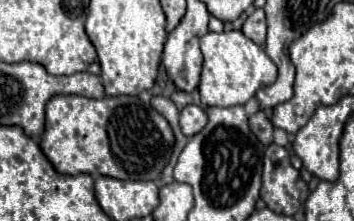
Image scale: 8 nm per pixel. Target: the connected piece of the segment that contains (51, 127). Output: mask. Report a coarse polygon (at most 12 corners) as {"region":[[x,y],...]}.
{"region":[[132,95],[46,103],[62,175],[156,181],[174,135]]}

